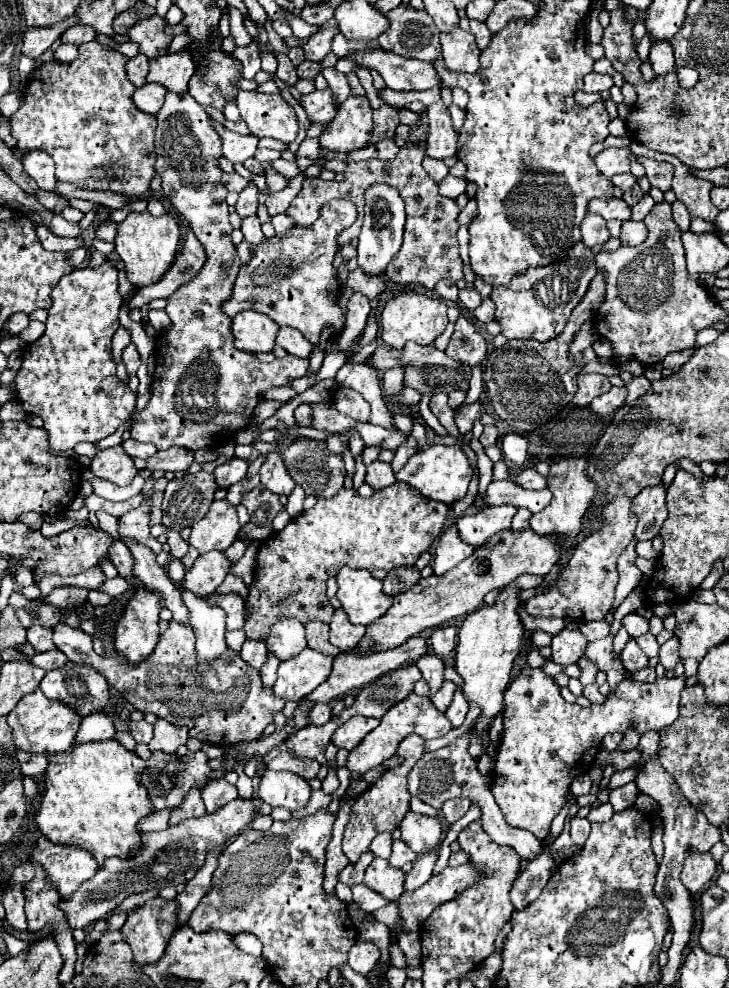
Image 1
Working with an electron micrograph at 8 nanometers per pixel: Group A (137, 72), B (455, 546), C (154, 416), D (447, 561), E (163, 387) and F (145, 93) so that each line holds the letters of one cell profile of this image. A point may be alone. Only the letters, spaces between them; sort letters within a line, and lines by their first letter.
A
B D
C E
F

